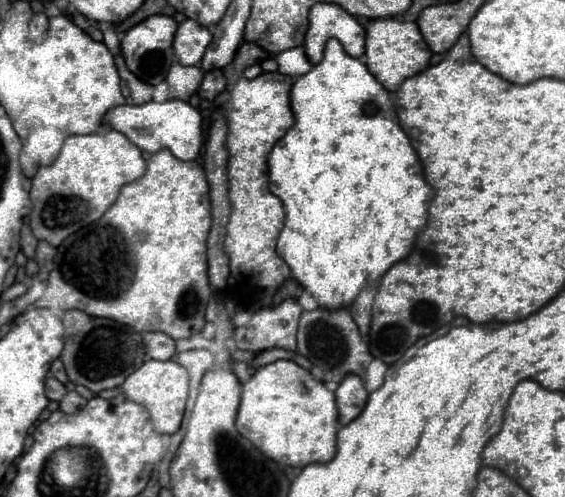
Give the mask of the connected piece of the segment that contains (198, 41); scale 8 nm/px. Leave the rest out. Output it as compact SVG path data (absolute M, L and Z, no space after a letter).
M187 18L179 24L173 40L173 52L179 64L191 66L199 64L207 46L211 42L211 32L209 28L197 24L195 20Z

